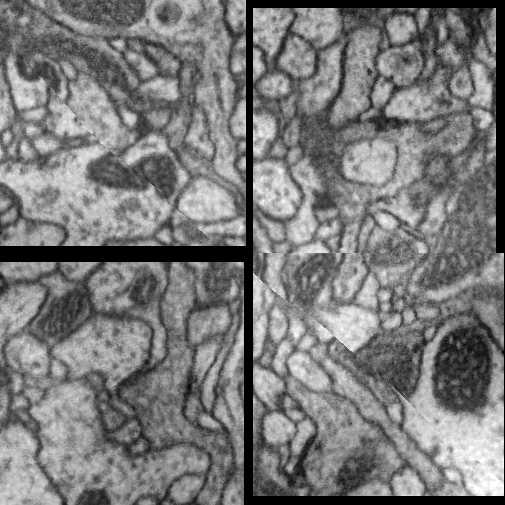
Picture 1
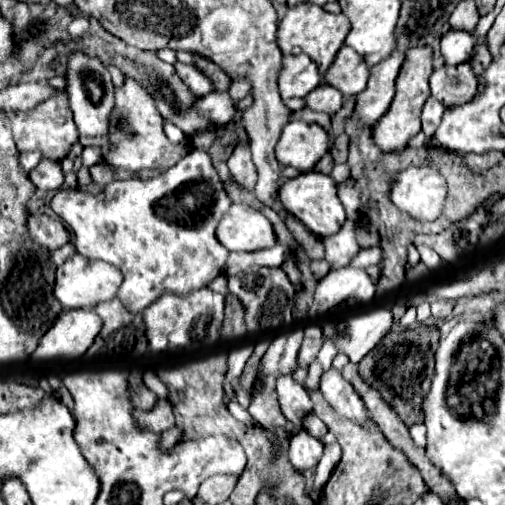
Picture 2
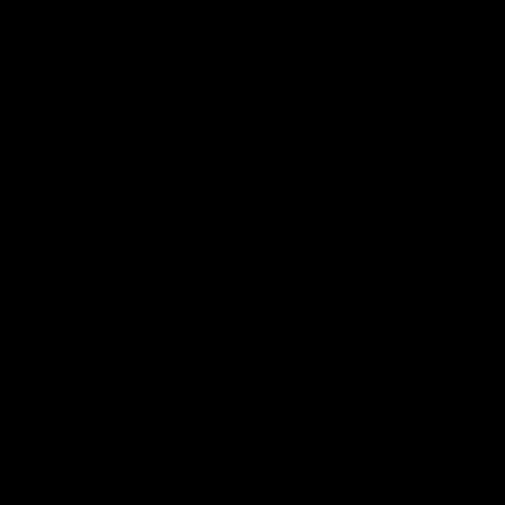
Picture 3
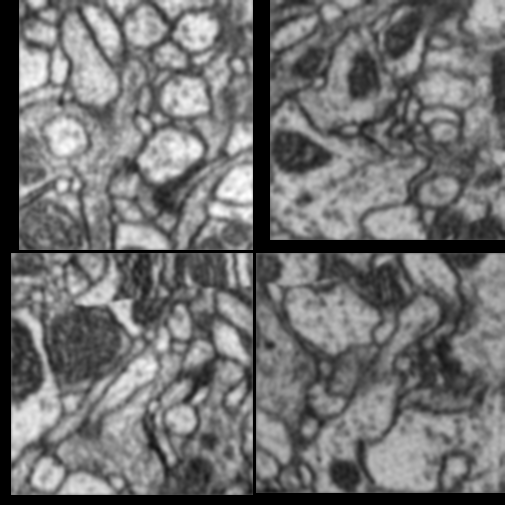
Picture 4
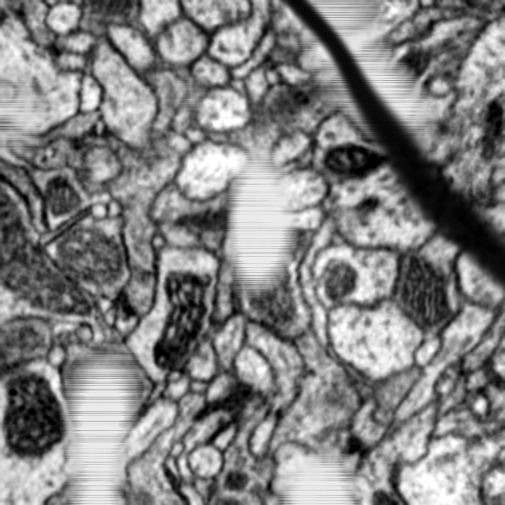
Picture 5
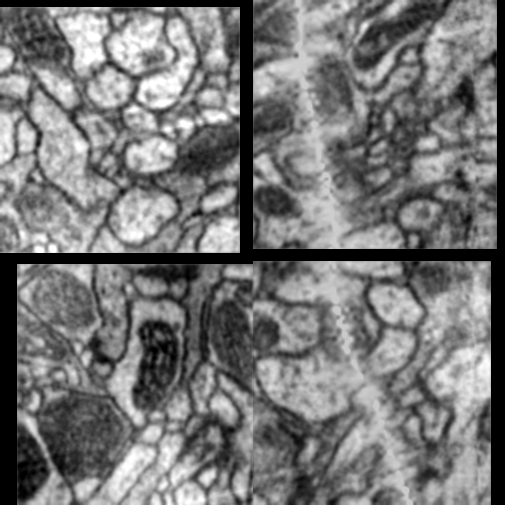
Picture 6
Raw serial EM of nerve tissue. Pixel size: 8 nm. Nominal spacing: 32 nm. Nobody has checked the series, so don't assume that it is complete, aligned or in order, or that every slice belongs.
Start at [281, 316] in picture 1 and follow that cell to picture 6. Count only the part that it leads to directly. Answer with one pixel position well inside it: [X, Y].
[180, 409]

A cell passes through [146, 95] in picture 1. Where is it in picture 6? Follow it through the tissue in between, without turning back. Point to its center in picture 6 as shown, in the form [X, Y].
[216, 118]

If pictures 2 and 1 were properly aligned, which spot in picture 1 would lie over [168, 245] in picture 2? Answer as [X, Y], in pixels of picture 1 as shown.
[109, 202]

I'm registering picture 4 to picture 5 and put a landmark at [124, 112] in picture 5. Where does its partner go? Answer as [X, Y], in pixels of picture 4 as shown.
[90, 88]

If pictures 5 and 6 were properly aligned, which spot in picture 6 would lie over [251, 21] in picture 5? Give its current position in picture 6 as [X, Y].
[177, 67]

